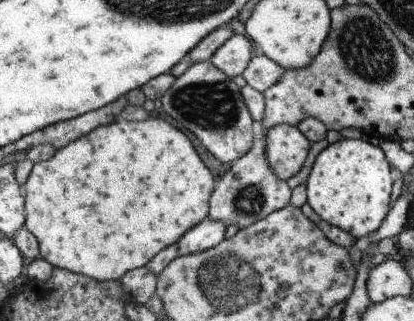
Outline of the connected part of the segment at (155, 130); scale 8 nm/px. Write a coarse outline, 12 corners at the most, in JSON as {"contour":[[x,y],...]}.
{"contour":[[164,118],[33,166],[53,267],[118,281],[208,216],[215,185]]}

